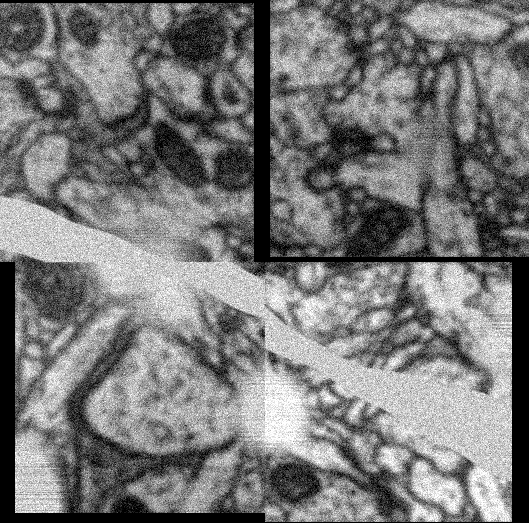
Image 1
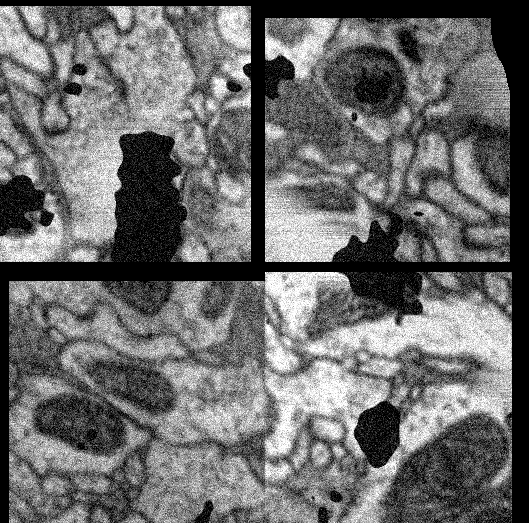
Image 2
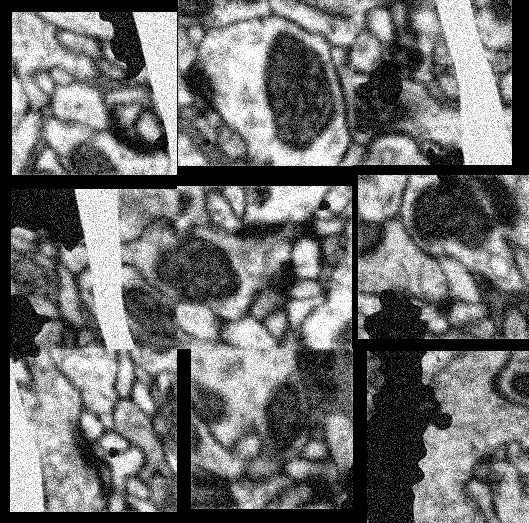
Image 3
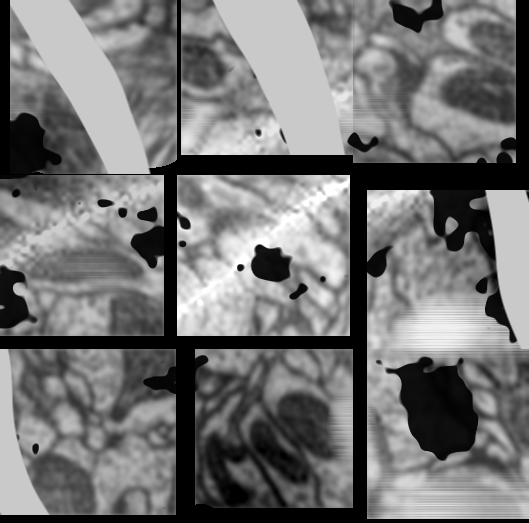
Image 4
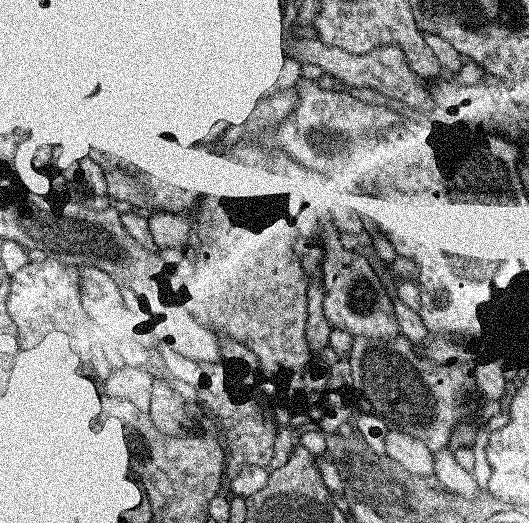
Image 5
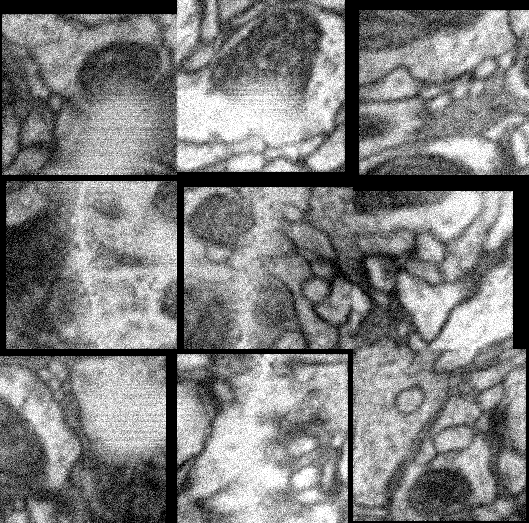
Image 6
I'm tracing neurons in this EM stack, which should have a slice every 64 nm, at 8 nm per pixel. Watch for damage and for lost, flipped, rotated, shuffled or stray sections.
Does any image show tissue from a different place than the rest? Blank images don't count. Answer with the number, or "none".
1

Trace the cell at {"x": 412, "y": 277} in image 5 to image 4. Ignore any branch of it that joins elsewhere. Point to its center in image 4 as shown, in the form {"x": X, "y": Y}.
{"x": 79, "y": 386}

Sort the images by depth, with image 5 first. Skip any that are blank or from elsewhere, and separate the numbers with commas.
5, 3, 4, 2, 6

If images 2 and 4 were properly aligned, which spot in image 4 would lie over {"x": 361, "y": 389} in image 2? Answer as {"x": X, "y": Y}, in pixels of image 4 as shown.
{"x": 158, "y": 456}

